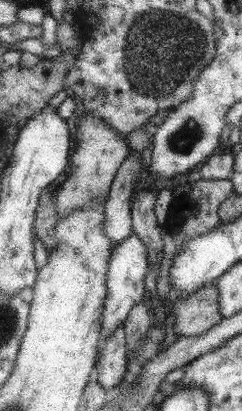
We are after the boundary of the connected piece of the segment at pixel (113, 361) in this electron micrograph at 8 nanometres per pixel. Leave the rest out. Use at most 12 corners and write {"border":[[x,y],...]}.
{"border":[[123,326],[105,341],[95,370],[105,389],[117,391],[129,371]]}

